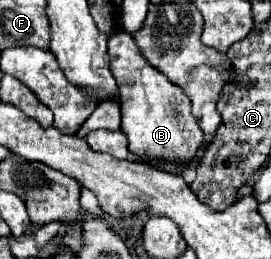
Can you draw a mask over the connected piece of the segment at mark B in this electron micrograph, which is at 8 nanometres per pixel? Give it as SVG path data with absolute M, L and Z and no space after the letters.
M126 31L114 33L114 37L110 37L110 41L108 41L108 53L110 53L112 75L116 77L118 89L122 93L122 131L128 137L130 151L136 157L144 157L144 159L190 161L196 155L198 147L202 145L204 133L192 115L192 103L190 103L188 95L184 93L184 89L178 87L176 83L172 83L164 73L160 73L156 67L152 67L146 61L146 57L138 49L132 33L126 33Z

